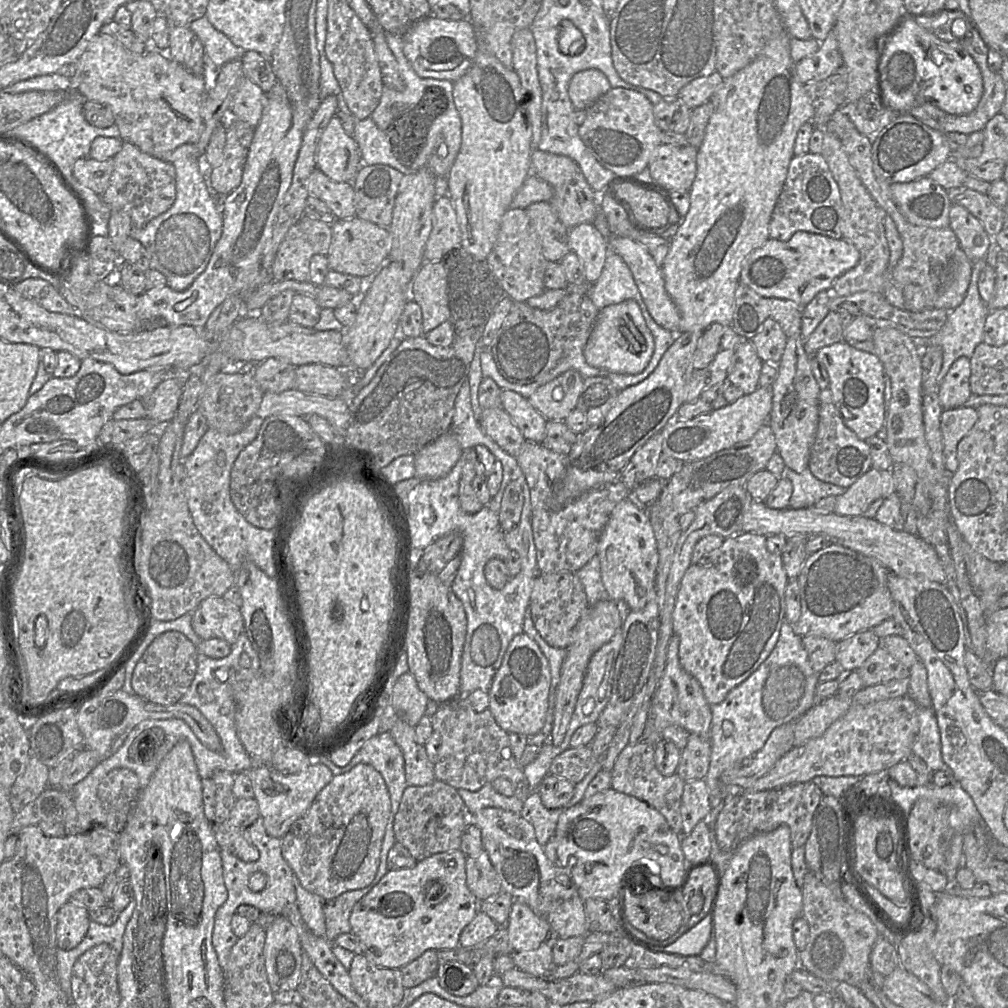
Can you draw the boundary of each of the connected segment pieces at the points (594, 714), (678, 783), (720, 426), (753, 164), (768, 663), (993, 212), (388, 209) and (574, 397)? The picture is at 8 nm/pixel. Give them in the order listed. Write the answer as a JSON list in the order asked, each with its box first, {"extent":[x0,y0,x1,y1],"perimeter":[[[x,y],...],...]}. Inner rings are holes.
[{"extent":[563,629,622,745],"perimeter":[[[619,629],[590,658],[583,686],[563,740],[564,745],[569,745],[572,735],[579,727],[589,723],[596,723],[608,704],[612,691],[614,666],[621,644],[622,633],[621,629]],[[590,697],[594,698],[595,707],[589,715],[586,715],[583,712],[583,706]]]},{"extent":[611,743,686,836],"perimeter":[[[653,743],[628,744],[618,756],[611,772],[611,788],[646,802],[664,816],[674,832],[683,836],[680,807],[686,782],[676,773],[670,776],[661,774],[656,768],[654,754]]]},{"extent":[660,386,773,462],"perimeter":[[[771,386],[758,387],[751,394],[743,395],[725,407],[698,415],[690,420],[671,419],[660,431],[662,454],[680,462],[690,462],[706,458],[716,452],[731,448],[738,443],[750,440],[761,426],[769,423],[772,409],[773,391]]]},{"extent":[661,33,814,333],"perimeter":[[[788,33],[771,39],[766,43],[758,56],[747,66],[739,70],[729,78],[723,78],[722,84],[714,92],[710,99],[713,112],[705,129],[702,144],[697,149],[696,176],[689,190],[690,208],[687,214],[681,218],[678,230],[672,241],[670,249],[661,266],[665,289],[675,303],[680,314],[679,333],[692,330],[705,330],[712,324],[719,323],[731,325],[734,312],[734,295],[739,281],[741,268],[747,256],[760,248],[769,238],[769,224],[772,212],[786,180],[788,167],[794,157],[794,144],[799,128],[806,122],[811,122],[814,116],[814,108],[811,100],[804,90],[804,85],[798,81],[794,61],[790,55],[790,36]]]},{"extent":[704,621,819,810],"perimeter":[[[784,621],[776,645],[767,659],[745,681],[730,690],[721,703],[710,705],[712,720],[708,739],[711,744],[711,755],[704,781],[712,796],[714,810],[718,810],[723,800],[724,787],[720,782],[722,773],[740,765],[740,761],[744,758],[752,758],[764,746],[775,728],[796,721],[817,702],[815,695],[819,683],[817,675],[810,665],[802,637],[794,633],[791,623]]]},{"extent":[947,186,1006,238],"perimeter":[[[964,186],[948,189],[947,193],[951,203],[965,207],[982,223],[985,231],[992,238],[1006,225],[1004,209],[997,206],[987,194],[977,192]]]},{"extent":[352,165,403,228],"perimeter":[[[361,165],[352,182],[356,217],[388,228],[403,177],[389,165]]]},{"extent":[527,370,585,421],"perimeter":[[[568,370],[539,387],[527,399],[547,420],[564,421],[576,409],[585,378],[575,370]]]}]

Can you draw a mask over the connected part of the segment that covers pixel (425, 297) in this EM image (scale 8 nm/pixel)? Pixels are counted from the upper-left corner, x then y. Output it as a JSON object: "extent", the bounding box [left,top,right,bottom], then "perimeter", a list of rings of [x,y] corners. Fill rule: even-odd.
{"extent":[410,261,450,335],"perimeter":[[[444,261],[424,262],[415,273],[410,284],[410,299],[418,303],[422,311],[423,335],[445,321],[450,321],[448,279]]]}

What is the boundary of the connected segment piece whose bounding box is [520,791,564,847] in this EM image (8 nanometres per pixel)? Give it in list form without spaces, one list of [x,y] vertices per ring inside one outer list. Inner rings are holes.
[[[531,791],[523,802],[520,815],[533,825],[538,843],[544,847],[555,834],[556,825],[563,812],[564,809],[561,808],[545,807],[538,792]]]

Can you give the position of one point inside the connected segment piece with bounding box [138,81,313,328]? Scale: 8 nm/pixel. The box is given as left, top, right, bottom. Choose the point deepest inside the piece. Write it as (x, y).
(249, 212)

